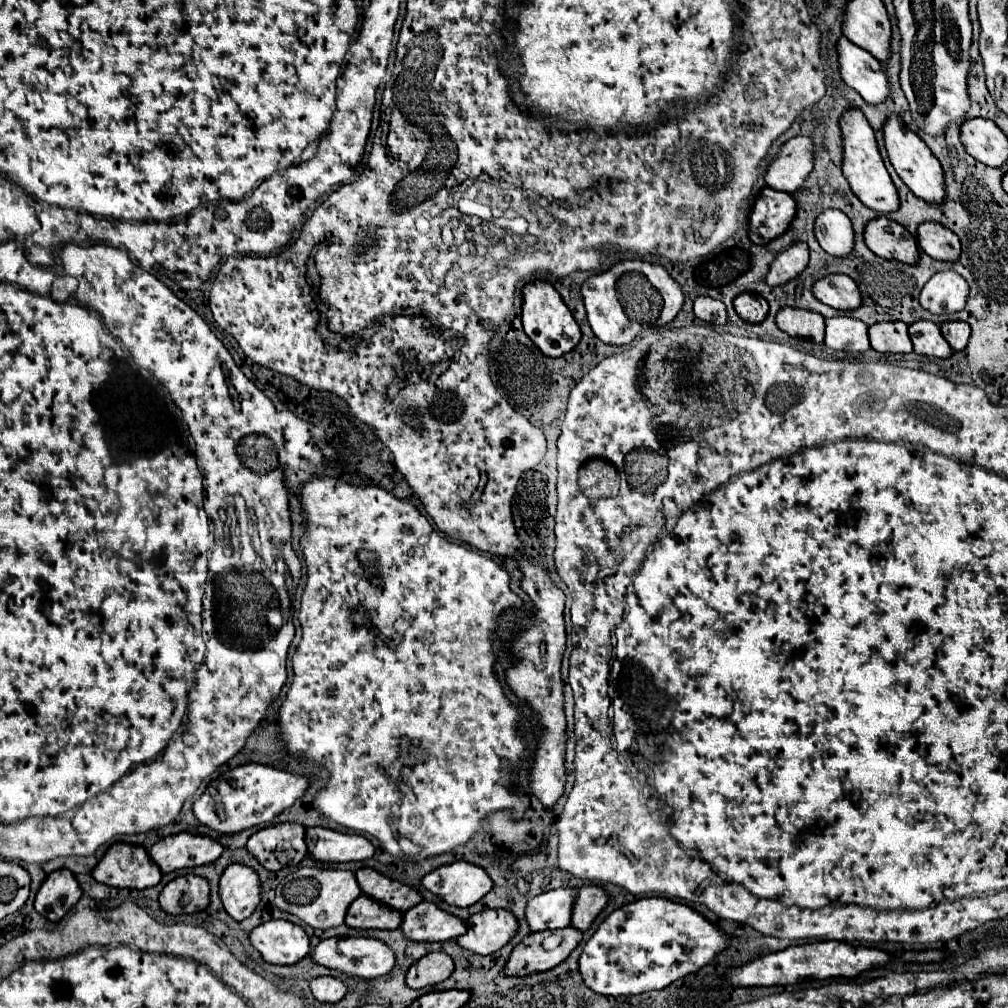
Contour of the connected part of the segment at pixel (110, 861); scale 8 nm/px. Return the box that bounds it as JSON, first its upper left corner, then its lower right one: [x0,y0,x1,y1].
[93,842,161,890]

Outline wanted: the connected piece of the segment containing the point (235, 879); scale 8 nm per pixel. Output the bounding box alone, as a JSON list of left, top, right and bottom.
[219,864,261,922]

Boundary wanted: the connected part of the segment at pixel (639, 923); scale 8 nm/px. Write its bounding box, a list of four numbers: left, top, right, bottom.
[579,896,727,994]

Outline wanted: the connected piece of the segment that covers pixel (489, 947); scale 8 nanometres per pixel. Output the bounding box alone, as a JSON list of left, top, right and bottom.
[457,910,517,956]

